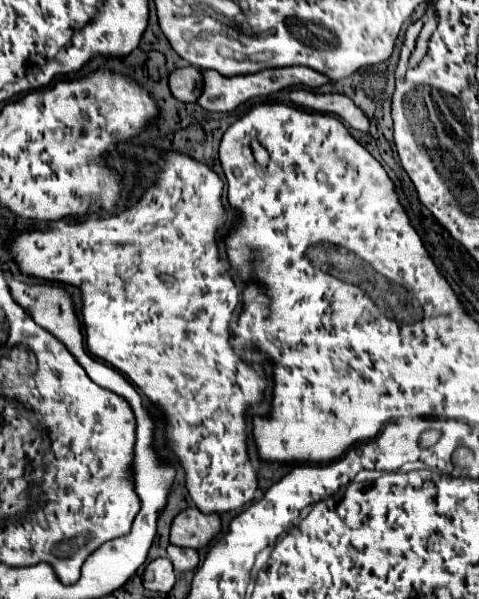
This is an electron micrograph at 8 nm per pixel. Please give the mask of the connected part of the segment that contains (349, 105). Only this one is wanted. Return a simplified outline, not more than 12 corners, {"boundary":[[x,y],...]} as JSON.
{"boundary":[[294,89],[292,103],[336,115],[358,131],[370,129],[370,119],[342,93]]}

